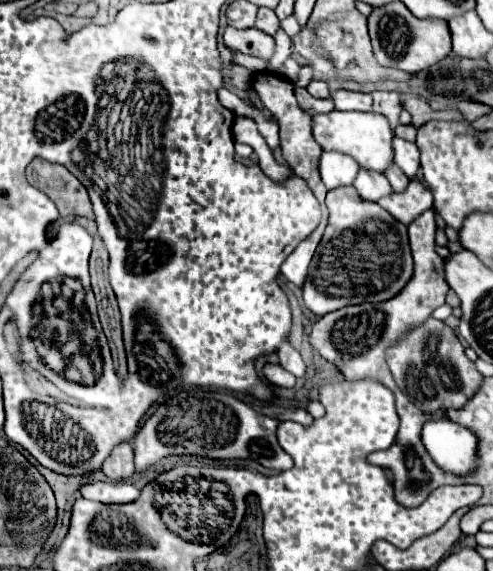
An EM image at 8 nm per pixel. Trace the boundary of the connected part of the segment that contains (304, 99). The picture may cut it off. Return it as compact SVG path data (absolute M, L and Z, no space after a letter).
M296 87L296 99L298 99L300 109L306 111L310 117L320 115L320 113L330 113L334 109L332 99L316 99L304 87Z

